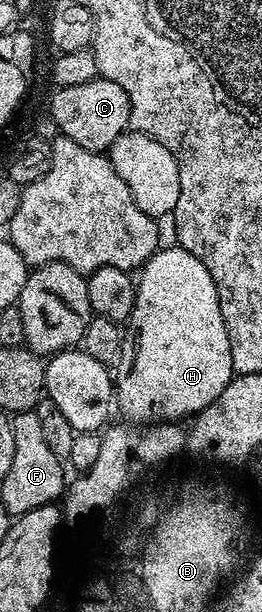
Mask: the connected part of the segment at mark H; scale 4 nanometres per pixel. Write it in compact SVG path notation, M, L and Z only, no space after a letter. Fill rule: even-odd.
M178 247L160 248L141 267L135 287L133 311L125 322L119 359L113 369L113 397L117 402L118 412L120 409L127 416L124 418L131 423L173 423L178 419L183 419L179 417L188 416L187 418L190 418L192 415L200 413L205 407L209 407L209 403L213 403L213 399L217 399L221 395L221 391L225 391L225 387L234 376L236 376L236 371L233 367L233 355L229 347L229 331L225 327L225 319L221 315L221 307L217 299L217 287L209 275L205 263L200 257L184 249Z

